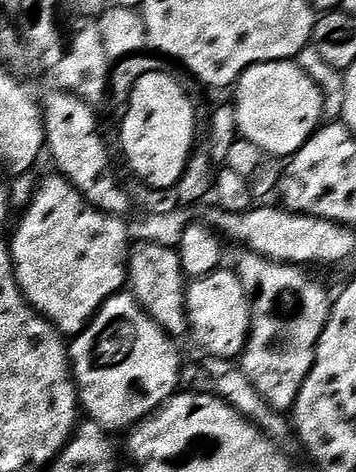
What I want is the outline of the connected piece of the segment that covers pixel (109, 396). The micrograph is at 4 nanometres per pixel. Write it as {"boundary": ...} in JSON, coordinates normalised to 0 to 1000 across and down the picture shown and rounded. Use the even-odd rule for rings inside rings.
{"boundary":[[[343,614],[309,631],[191,731],[236,879],[309,919],[348,917],[430,879],[492,837],[508,809],[514,763],[497,756],[486,729],[494,727],[413,667],[382,627]]]}

